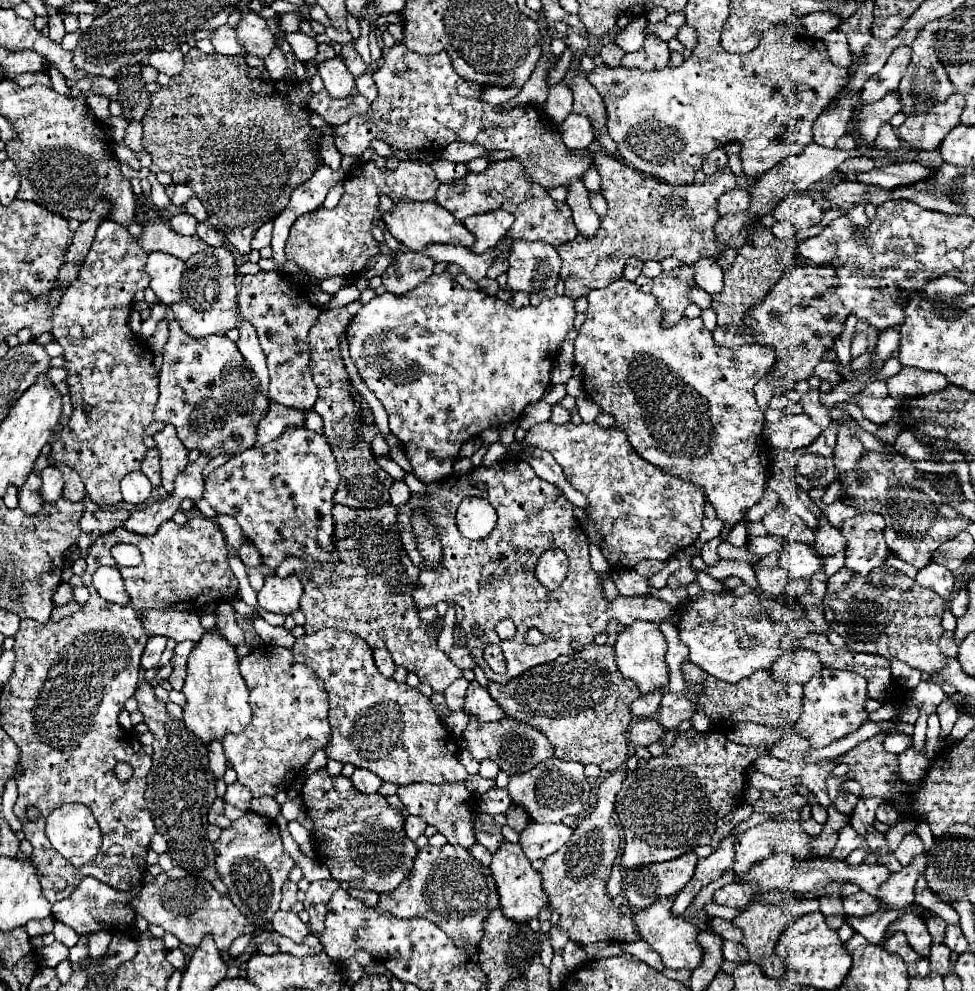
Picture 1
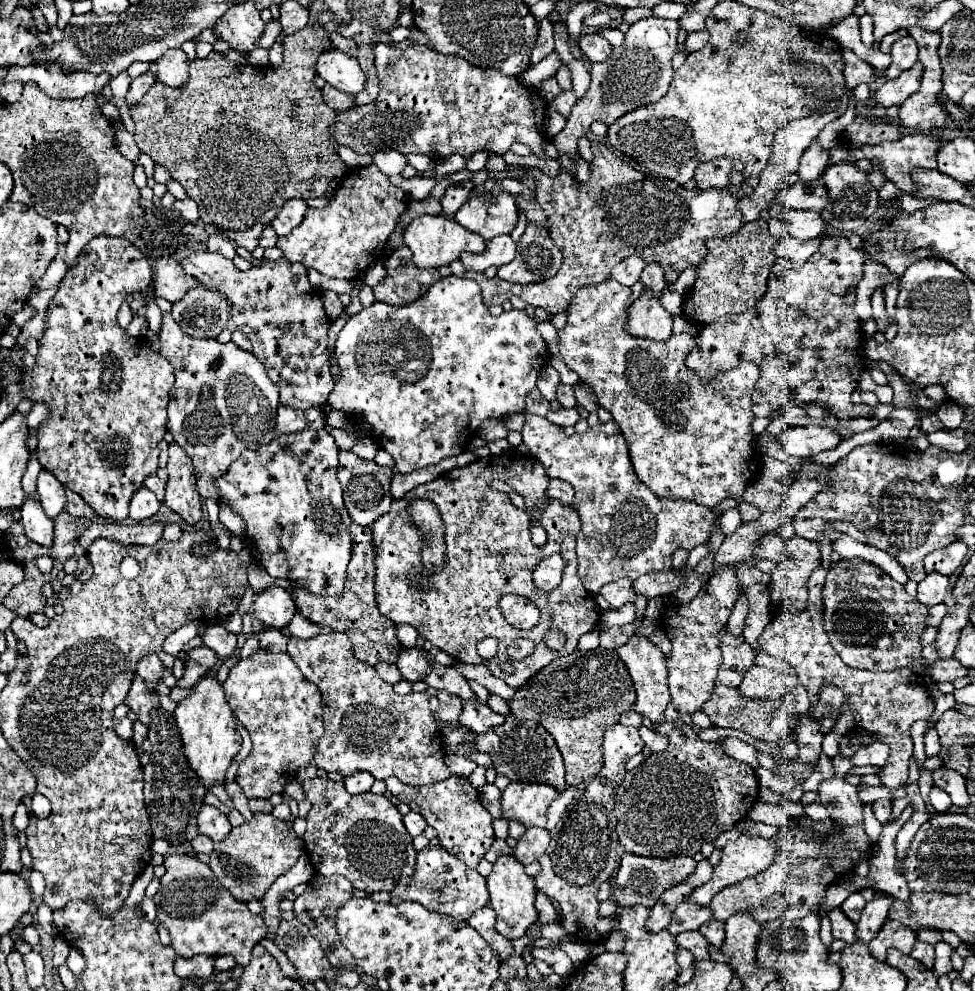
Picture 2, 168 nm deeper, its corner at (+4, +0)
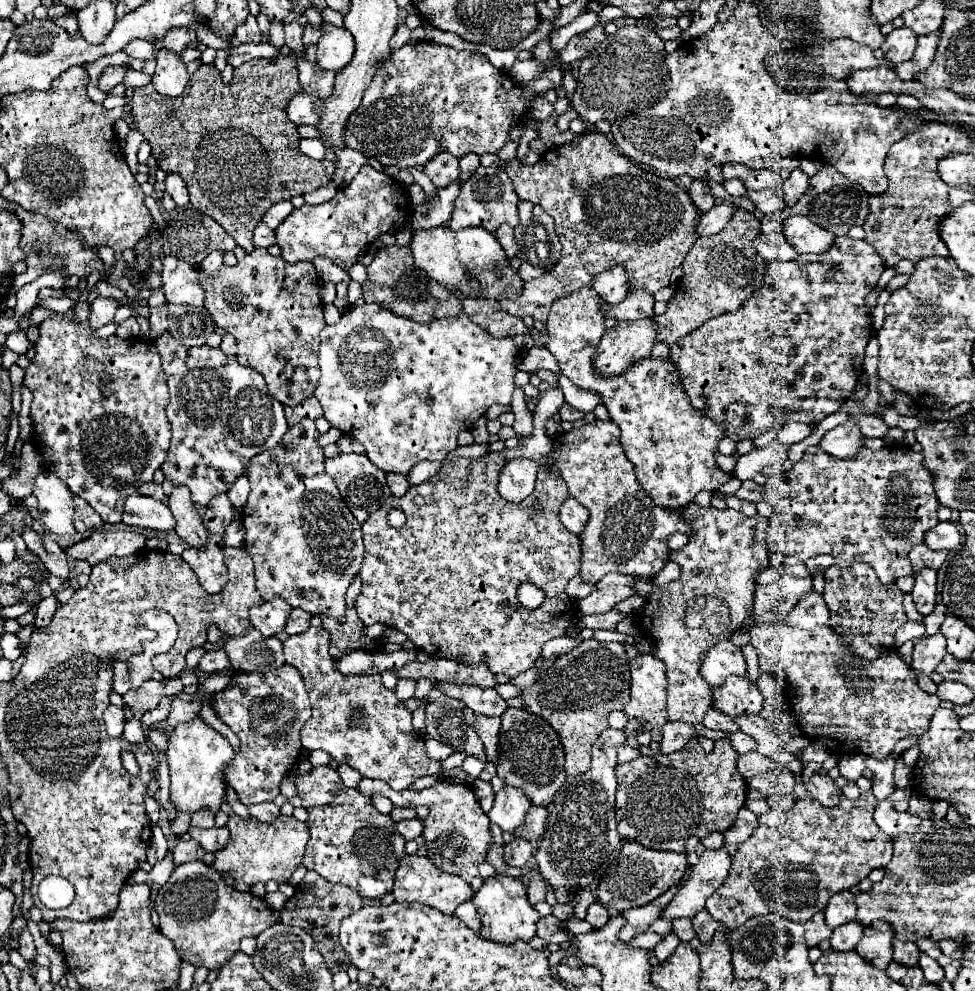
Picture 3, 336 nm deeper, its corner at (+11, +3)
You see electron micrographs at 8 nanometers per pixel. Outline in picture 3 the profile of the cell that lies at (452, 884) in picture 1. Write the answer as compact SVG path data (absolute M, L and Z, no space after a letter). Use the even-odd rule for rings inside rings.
M406 854L404 860L400 862L400 868L396 870L396 882L394 882L394 896L398 902L422 902L426 906L432 906L444 914L454 914L454 910L470 900L474 896L474 890L468 882L464 882L456 874L448 874L434 866L428 856L418 856L418 854Z

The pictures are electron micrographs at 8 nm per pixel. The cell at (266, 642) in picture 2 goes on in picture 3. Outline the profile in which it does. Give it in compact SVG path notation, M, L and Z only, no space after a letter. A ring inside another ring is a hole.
M252 628L248 634L226 640L222 650L228 654L234 670L268 672L284 664L282 642L276 636L260 636L256 628Z

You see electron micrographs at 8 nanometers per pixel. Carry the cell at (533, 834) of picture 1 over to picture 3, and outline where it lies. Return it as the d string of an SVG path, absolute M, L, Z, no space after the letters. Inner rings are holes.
M514 838L510 844L504 844L504 862L508 866L522 868L532 856L532 842L526 838Z

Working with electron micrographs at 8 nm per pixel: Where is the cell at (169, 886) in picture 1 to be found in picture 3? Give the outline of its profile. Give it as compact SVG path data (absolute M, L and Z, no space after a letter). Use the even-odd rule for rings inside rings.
M194 860L174 864L172 876L158 890L156 912L160 916L160 932L172 940L178 956L194 966L214 970L224 966L240 950L244 936L258 936L274 924L272 910L262 902L262 898L250 892L234 890L218 872L212 872L210 866Z

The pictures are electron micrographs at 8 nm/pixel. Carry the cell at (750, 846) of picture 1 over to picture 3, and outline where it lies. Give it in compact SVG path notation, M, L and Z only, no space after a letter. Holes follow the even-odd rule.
M722 846L718 850L706 850L698 862L692 866L690 880L682 882L680 892L662 910L662 918L692 918L704 908L706 898L710 898L720 884L728 878L732 866L730 852Z

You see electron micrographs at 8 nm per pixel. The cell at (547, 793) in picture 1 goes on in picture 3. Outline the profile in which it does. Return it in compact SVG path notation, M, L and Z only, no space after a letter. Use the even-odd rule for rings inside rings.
M504 786L500 792L496 792L494 806L488 812L488 818L490 822L498 824L502 830L512 832L520 824L524 824L530 808L532 808L532 800L524 790L514 786Z

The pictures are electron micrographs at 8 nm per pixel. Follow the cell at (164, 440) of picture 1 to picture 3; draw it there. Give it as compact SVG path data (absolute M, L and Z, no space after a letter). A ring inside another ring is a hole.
M174 486L172 494L168 496L168 508L176 520L176 534L194 548L204 546L208 540L206 528L194 508L190 490L186 486Z

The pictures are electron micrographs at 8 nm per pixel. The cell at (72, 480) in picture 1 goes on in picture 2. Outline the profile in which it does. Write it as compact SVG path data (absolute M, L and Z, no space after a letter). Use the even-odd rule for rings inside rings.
M67 491L67 513L73 515L73 517L87 517L87 519L93 519L97 513L73 491Z

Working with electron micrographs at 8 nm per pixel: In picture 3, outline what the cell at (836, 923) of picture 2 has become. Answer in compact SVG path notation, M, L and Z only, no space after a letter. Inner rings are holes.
M816 912L806 922L806 944L812 948L812 946L818 946L822 940L830 940L830 936L832 936L832 930L824 920L824 912Z

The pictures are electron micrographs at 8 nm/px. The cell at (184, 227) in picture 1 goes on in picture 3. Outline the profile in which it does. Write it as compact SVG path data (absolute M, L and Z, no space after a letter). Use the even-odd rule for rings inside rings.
M170 174L170 176L166 176L164 184L166 184L166 192L172 196L172 200L178 206L186 206L188 204L188 190L186 190L186 184L184 184L184 180L180 176Z

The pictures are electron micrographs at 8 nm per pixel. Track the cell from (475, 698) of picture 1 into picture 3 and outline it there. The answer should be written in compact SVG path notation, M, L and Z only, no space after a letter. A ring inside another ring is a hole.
M464 708L466 722L476 730L480 740L484 742L484 750L490 762L496 762L498 756L498 732L500 732L500 718L490 718L490 716L478 716L470 708Z

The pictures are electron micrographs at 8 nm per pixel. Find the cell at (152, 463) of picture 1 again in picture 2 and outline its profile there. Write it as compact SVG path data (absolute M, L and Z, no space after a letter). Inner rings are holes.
M159 469L155 475L145 479L145 487L151 489L157 495L159 501L163 501L165 499L165 483L167 483L167 479L169 479L169 471L167 469Z

